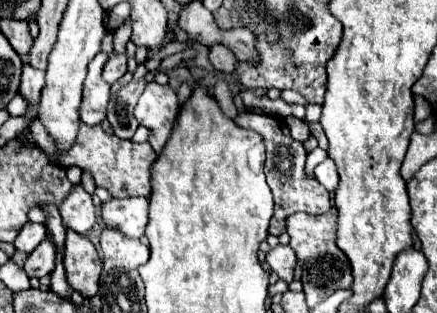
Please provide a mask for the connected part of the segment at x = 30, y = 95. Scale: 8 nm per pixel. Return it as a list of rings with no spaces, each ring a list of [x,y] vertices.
[[[24,59],[24,69],[22,69],[22,81],[20,81],[20,93],[26,97],[28,103],[34,103],[40,99],[40,91],[44,85],[44,71],[32,67]]]

